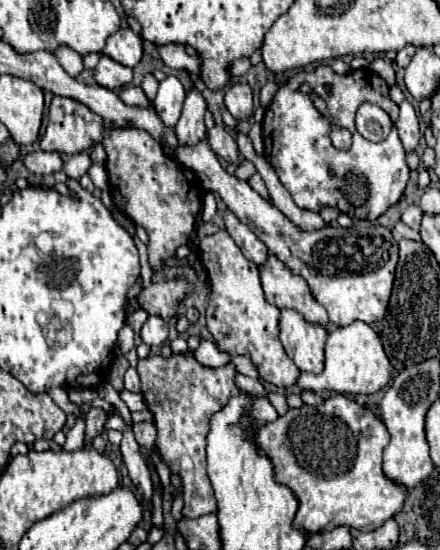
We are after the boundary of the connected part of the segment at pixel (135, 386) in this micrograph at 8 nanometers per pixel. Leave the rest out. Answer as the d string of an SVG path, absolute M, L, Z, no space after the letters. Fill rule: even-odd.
M128 367L126 375L124 375L124 387L132 393L140 393L140 377L134 367Z

